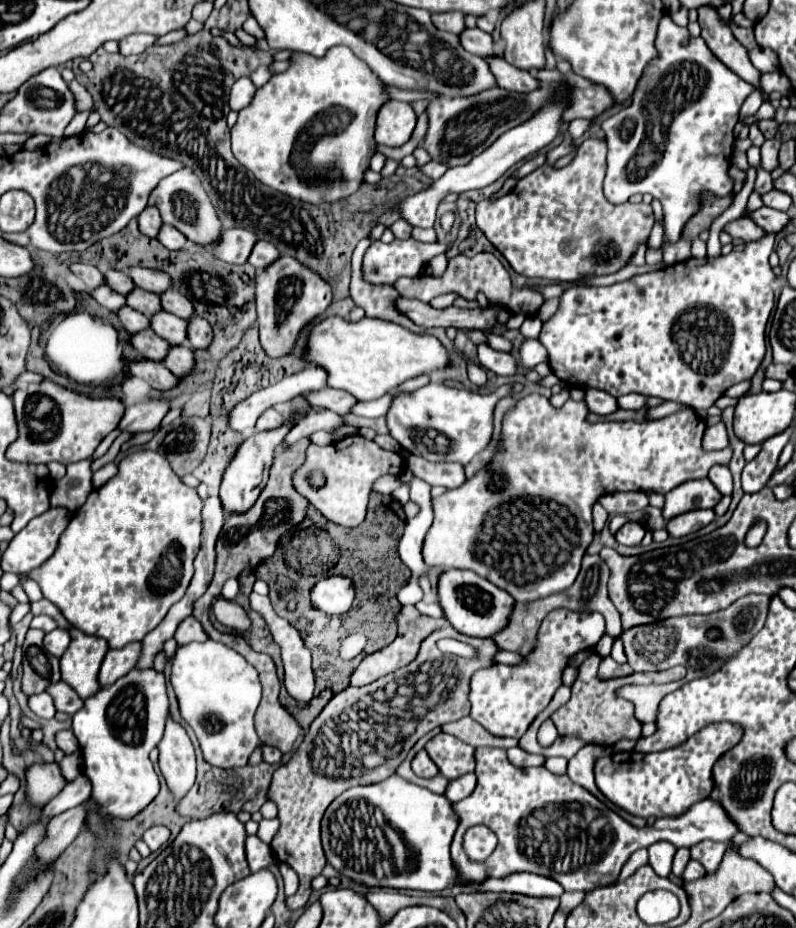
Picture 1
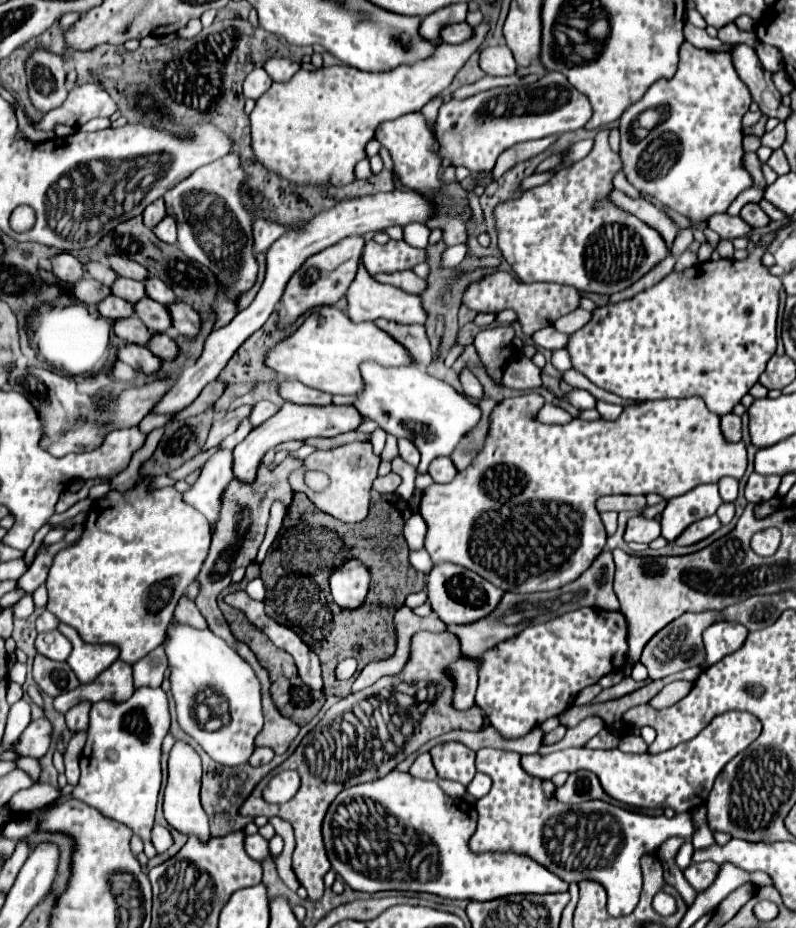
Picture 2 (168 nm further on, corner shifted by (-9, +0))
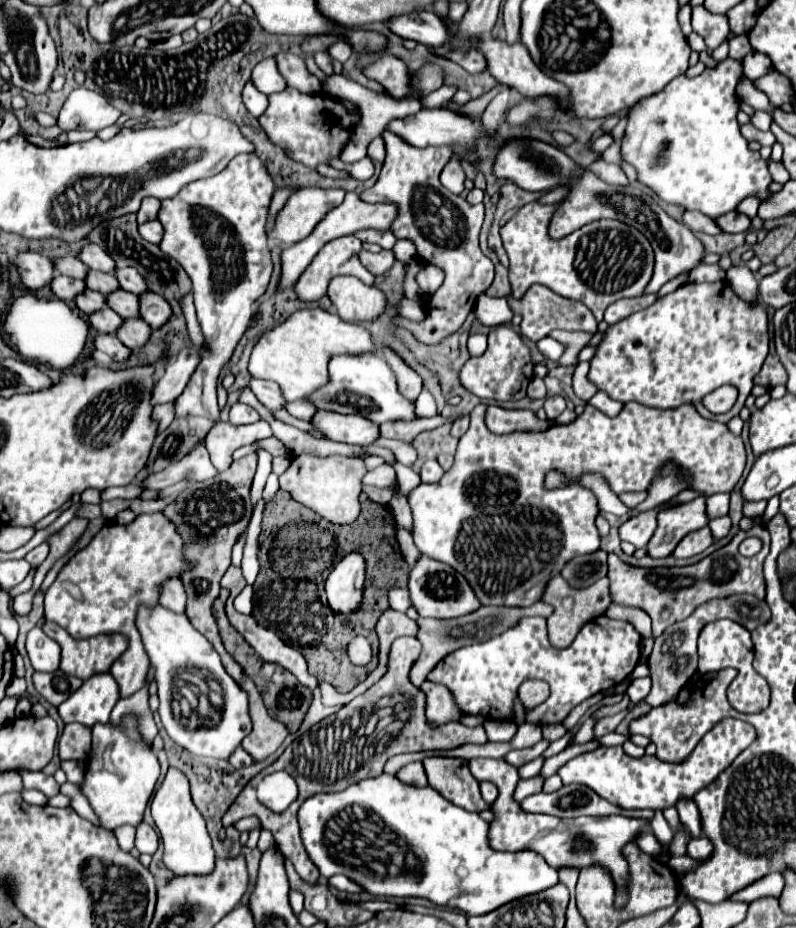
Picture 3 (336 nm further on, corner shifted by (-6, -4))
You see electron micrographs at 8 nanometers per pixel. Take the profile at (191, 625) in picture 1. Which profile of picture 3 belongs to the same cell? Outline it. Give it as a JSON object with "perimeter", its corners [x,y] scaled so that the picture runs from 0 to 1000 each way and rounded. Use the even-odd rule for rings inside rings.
{"perimeter":[[[215,622],[212,626],[205,626],[202,641],[200,641],[200,652],[210,654],[220,661],[232,658],[232,635],[230,635],[230,628],[222,622]]]}

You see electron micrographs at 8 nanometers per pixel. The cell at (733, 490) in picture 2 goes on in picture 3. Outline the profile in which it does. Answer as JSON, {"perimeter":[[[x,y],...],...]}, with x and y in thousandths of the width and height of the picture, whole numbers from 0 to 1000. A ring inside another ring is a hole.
{"perimeter":[[[898,531],[888,536],[888,555],[891,559],[908,557],[916,551],[916,533],[913,531]]]}

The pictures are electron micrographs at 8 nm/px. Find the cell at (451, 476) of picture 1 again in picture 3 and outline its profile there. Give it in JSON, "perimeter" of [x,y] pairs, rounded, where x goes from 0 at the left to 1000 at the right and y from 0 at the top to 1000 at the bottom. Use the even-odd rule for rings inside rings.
{"perimeter":[[[541,495],[541,497],[534,497],[531,499],[526,514],[529,514],[531,520],[546,520],[546,518],[552,518],[557,514],[557,510],[559,508],[554,505],[554,501],[546,495]]]}

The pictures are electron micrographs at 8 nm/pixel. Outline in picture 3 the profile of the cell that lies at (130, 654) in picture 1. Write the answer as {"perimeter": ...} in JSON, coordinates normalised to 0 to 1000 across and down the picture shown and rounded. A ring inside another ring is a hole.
{"perimeter":[[[137,725],[109,732],[84,755],[74,760],[79,779],[102,779],[117,783],[122,779],[137,779],[139,764],[149,755],[149,740]]]}

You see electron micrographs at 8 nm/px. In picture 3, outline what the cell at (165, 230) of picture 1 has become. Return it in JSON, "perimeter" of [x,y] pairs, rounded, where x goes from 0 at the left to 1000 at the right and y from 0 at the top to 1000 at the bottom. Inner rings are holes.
{"perimeter":[[[195,236],[195,238],[185,238],[180,242],[175,242],[175,251],[180,258],[185,258],[187,262],[200,262],[202,255],[205,255],[205,245],[202,240]]]}

